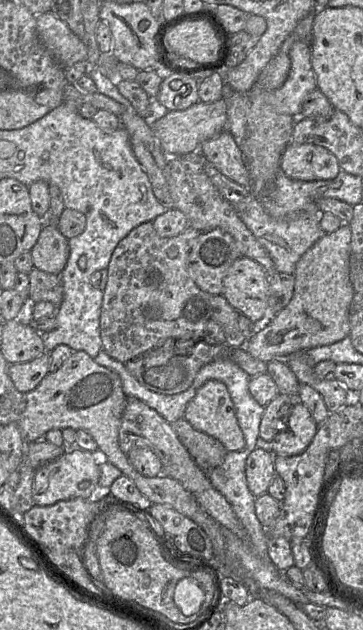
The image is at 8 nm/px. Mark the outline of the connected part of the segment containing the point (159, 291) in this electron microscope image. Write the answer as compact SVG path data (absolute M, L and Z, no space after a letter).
M146 222L140 224L139 226L133 228L130 233L123 238L115 247L110 263L108 265L108 282L106 288L103 292L103 302L100 314L100 336L102 340L103 350L113 359L126 363L132 359L136 359L139 356L148 353L160 346L162 346L167 340L177 340L177 339L193 339L201 340L202 334L209 320L211 320L211 304L210 298L211 294L202 291L191 278L188 269L188 256L191 247L194 244L194 240L199 236L201 232L188 226L181 234L175 237L164 238L160 237L154 227L153 223Z

